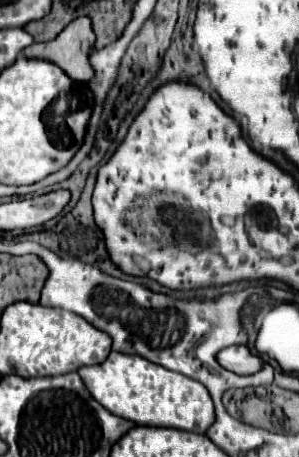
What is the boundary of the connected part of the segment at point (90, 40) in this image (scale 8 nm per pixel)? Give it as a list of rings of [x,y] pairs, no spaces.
[[[83,16],[83,18],[73,20],[55,40],[51,40],[51,42],[41,42],[41,44],[35,42],[35,44],[27,46],[27,50],[23,50],[23,56],[49,60],[49,62],[61,66],[73,80],[77,80],[77,82],[89,82],[89,78],[93,76],[93,66],[89,64],[89,56],[95,52],[93,44],[95,44],[95,32],[93,32],[91,20]]]

